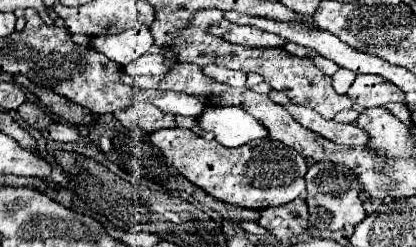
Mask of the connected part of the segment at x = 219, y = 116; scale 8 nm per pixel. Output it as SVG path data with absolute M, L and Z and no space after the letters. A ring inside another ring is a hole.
M209 107L201 113L203 127L199 125L199 119L195 121L195 125L201 131L205 129L215 133L215 139L225 147L237 147L247 141L267 137L265 127L259 121L249 117L249 113L245 113L243 109L235 107Z

